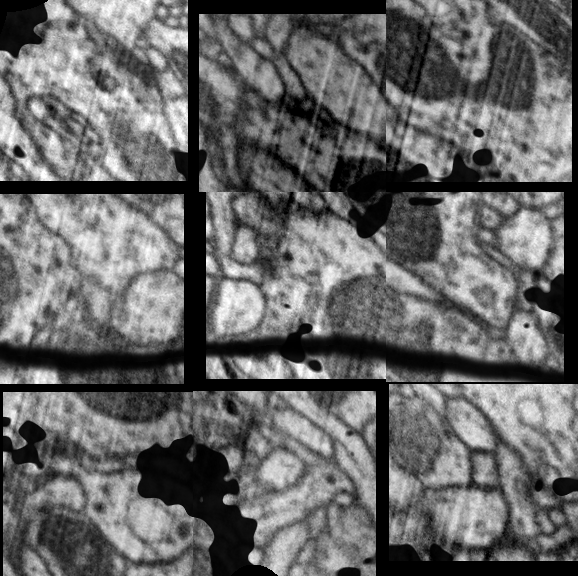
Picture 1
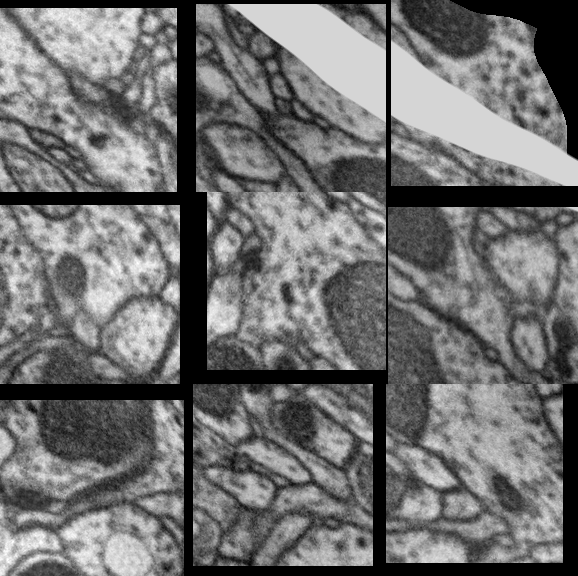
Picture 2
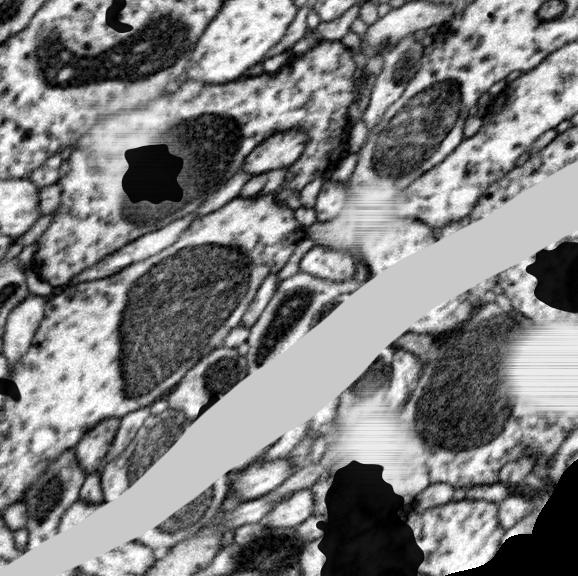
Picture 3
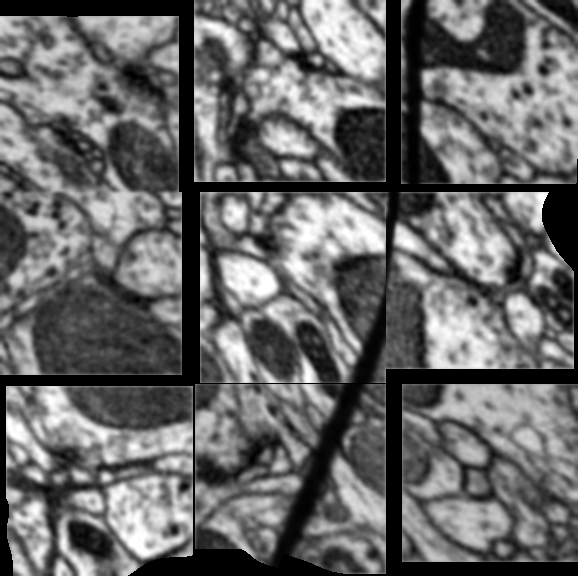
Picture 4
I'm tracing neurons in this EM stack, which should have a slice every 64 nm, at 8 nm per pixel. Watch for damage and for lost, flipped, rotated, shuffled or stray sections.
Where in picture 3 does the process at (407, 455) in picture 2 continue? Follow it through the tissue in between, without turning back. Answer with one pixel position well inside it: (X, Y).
(91, 453)

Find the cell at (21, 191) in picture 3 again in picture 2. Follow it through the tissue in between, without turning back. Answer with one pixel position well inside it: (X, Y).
(526, 264)

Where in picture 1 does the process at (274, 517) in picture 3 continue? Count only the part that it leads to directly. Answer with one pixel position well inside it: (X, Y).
(281, 470)

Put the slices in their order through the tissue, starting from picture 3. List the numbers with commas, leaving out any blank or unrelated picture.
3, 4, 1, 2

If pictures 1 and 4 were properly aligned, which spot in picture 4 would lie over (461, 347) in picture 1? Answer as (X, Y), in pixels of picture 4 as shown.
(454, 312)

